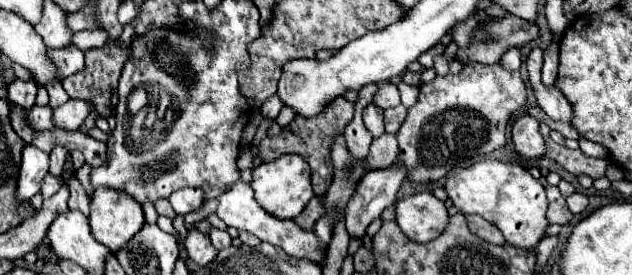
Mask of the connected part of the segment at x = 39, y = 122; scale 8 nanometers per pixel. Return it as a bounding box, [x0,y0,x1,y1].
[26,105,52,131]

